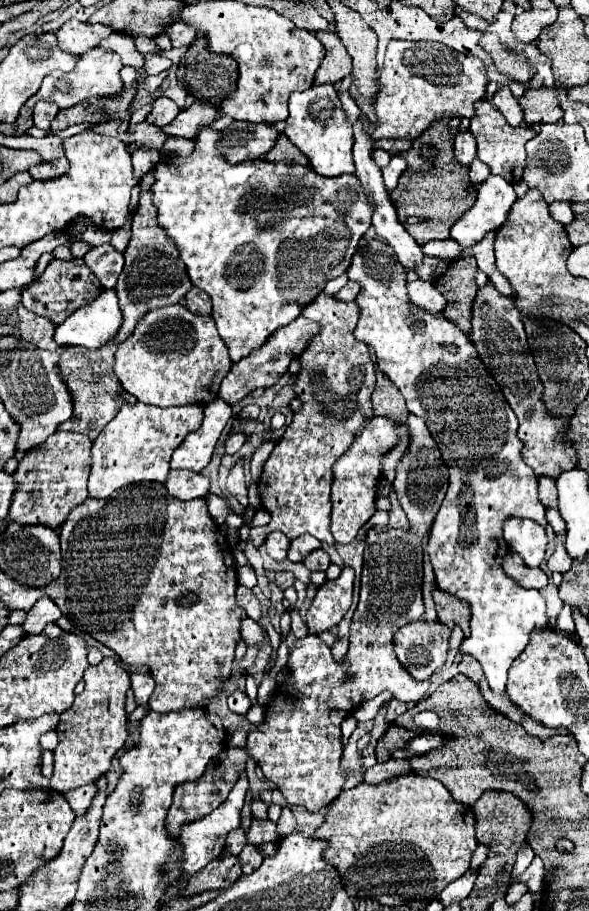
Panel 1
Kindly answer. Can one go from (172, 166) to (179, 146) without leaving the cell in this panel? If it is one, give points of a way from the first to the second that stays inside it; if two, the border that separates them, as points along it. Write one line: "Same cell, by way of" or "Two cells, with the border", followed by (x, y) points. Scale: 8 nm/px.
Two cells, with the border (164, 156), (170, 154), (180, 156), (192, 155), (196, 145), (196, 140)

